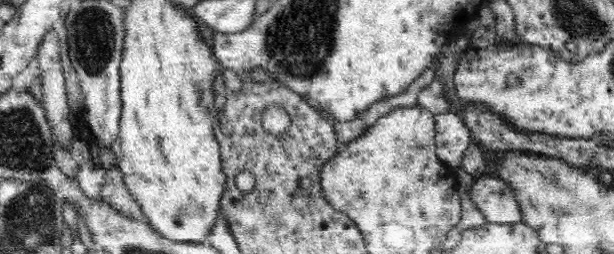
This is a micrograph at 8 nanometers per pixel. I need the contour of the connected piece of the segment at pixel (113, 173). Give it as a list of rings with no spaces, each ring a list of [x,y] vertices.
[[[117,167],[106,171],[101,194],[102,200],[109,202],[123,216],[149,224],[149,219],[147,219],[137,201],[131,196],[126,187],[124,176]]]

